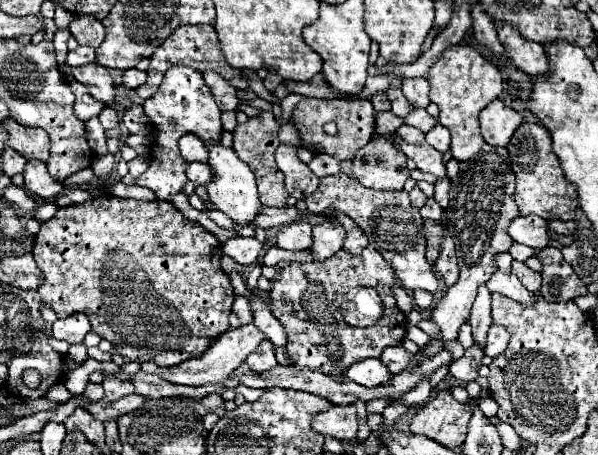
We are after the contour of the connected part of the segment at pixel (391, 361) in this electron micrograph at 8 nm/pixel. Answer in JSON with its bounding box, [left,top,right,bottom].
[380,345,412,373]

